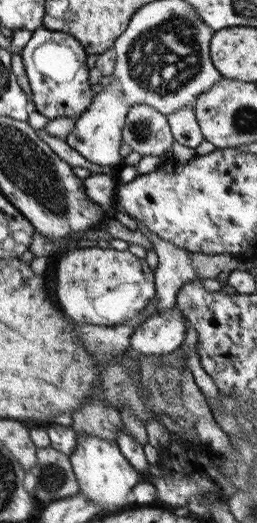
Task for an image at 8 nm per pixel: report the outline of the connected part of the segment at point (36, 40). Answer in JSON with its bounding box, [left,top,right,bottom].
[21,28,95,120]

